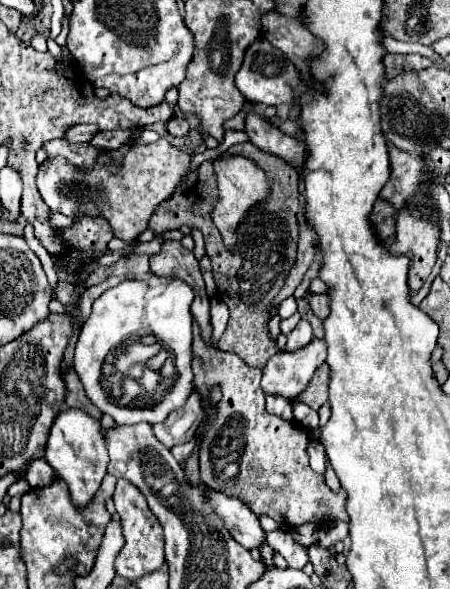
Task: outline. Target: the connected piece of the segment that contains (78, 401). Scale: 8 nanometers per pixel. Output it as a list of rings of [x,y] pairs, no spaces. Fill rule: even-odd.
[[[69,367],[69,369],[65,371],[63,381],[65,381],[65,387],[67,387],[67,395],[65,395],[67,407],[79,407],[79,409],[91,413],[95,419],[101,419],[99,409],[87,399],[85,389],[83,389],[83,385],[81,385],[81,381],[79,381],[79,375],[73,371],[73,367]]]

